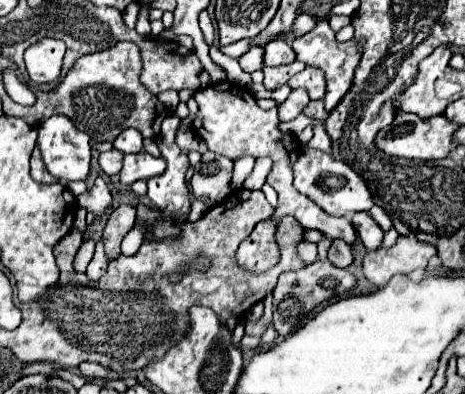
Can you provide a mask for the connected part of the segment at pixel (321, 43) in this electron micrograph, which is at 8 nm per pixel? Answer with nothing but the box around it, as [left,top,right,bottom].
[292,20,362,110]

